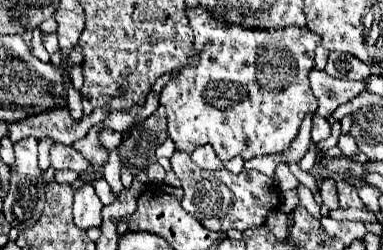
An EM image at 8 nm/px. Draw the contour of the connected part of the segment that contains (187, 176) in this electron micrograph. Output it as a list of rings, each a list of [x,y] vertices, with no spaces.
[[[175,151],[171,155],[171,167],[181,179],[181,187],[185,191],[181,201],[183,209],[209,231],[245,231],[251,227],[261,227],[267,213],[279,205],[279,191],[275,187],[275,181],[259,171],[243,169],[239,175],[233,175],[227,169],[207,171],[199,165],[193,165],[191,157],[183,151]]]

